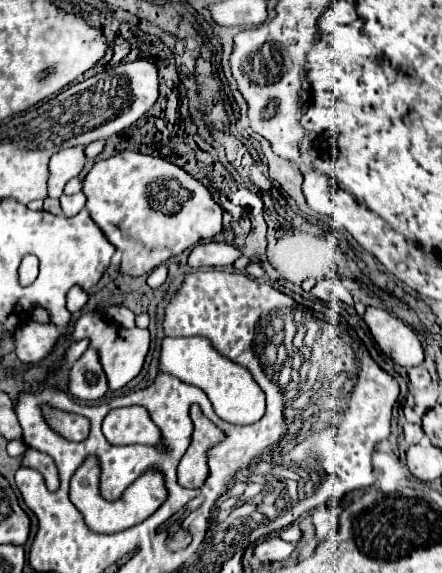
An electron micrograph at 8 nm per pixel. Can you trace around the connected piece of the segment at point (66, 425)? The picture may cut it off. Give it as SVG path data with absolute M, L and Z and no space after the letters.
M44 405L43 416L54 431L59 431L67 439L79 441L89 435L89 421L81 415L61 413L57 409L51 409L48 405Z

